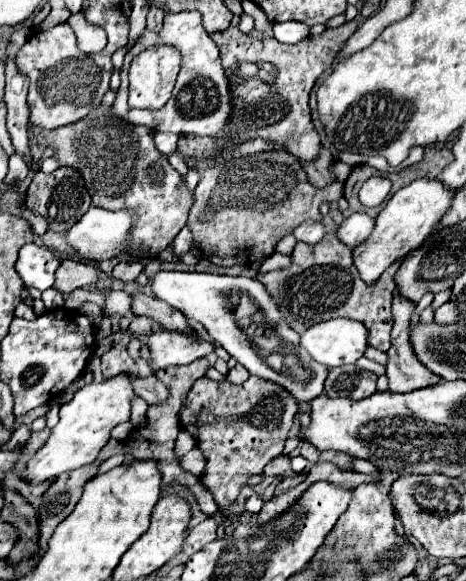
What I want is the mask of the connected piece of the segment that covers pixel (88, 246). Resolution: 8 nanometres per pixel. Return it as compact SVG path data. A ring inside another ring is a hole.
M90 206L90 210L78 220L78 224L74 224L70 228L70 232L66 232L66 240L68 244L80 252L80 256L84 260L108 260L120 254L130 254L132 250L128 248L126 240L130 240L130 228L134 228L134 216L132 212L126 210L102 210L98 206Z

